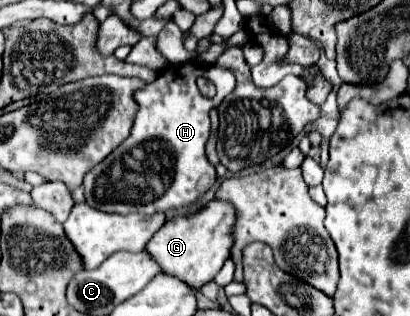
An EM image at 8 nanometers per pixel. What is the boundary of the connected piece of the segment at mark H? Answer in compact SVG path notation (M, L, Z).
M193 61L181 63L181 65L169 65L159 77L145 85L141 91L135 93L135 99L139 103L139 113L135 117L135 125L131 129L131 135L99 165L95 165L83 179L85 187L85 199L91 207L105 211L105 213L165 213L171 209L187 207L195 201L199 201L215 183L215 167L205 157L205 143L209 139L211 131L210 111L221 103L225 95L229 95L235 87L235 77L229 69L217 69L213 67L209 71L209 79L217 87L217 95L213 99L203 99L199 93L195 79L199 73L207 73L209 67L197 65Z

